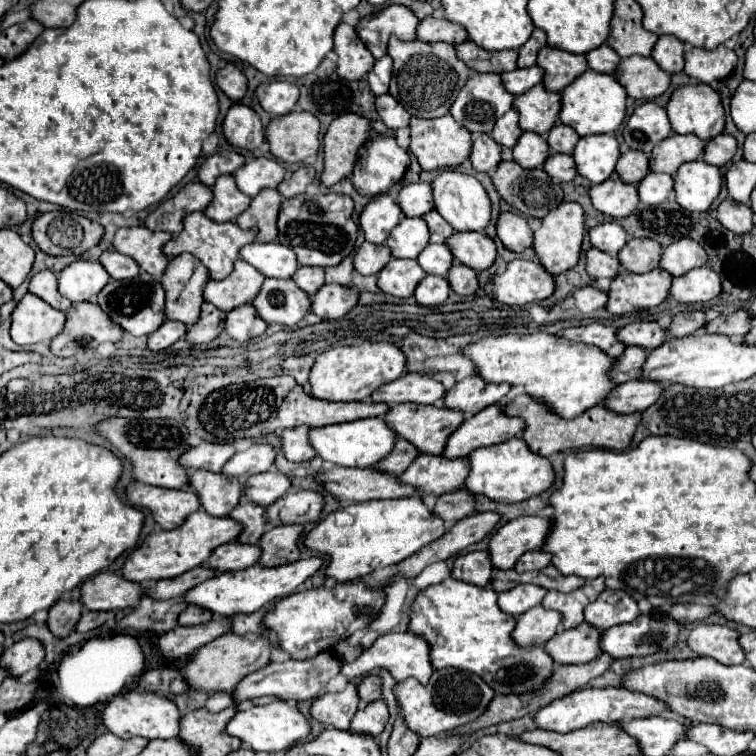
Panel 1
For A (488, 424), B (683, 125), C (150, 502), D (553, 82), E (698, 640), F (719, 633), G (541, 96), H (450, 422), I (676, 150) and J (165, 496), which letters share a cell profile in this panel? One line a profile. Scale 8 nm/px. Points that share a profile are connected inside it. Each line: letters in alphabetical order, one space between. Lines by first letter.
A
B
C J
D
E F
G
H
I

